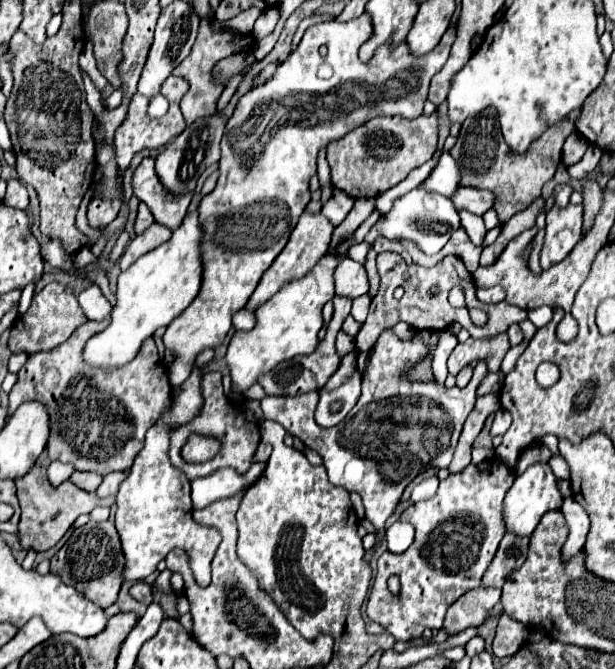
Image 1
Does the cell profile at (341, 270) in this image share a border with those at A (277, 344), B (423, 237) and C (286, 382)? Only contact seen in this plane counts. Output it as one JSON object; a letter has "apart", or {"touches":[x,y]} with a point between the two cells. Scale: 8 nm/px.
{"A":{"touches":[333,275]},"B":{"touches":[354,259]},"C":{"touches":[344,295]}}

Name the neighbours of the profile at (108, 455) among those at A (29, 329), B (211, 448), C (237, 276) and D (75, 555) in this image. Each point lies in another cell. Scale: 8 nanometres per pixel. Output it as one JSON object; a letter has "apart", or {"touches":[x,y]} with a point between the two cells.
{"A":{"touches":[59,343]},"B":"apart","C":{"touches":[167,375]},"D":"apart"}

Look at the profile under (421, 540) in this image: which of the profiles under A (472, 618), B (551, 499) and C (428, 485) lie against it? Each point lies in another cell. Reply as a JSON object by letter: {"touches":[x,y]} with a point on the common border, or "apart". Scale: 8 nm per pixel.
{"A":{"touches":[455,601]},"B":{"touches":[502,505]},"C":{"touches":[431,497]}}

